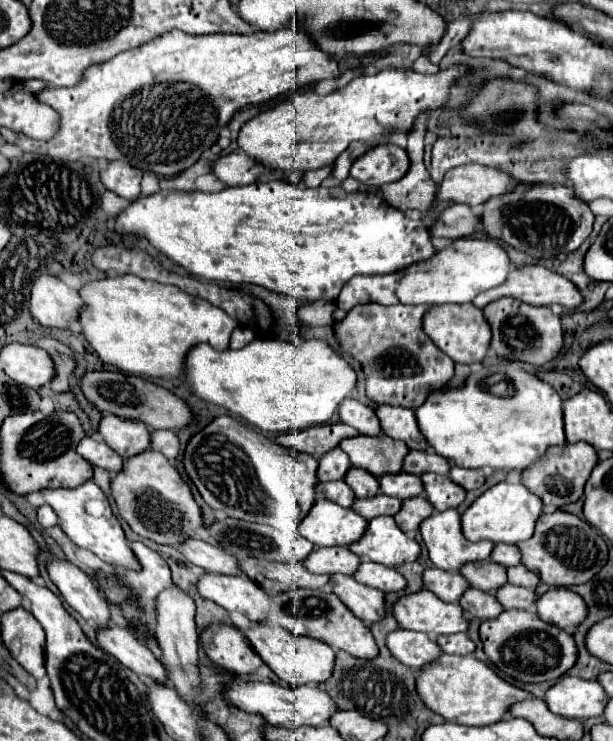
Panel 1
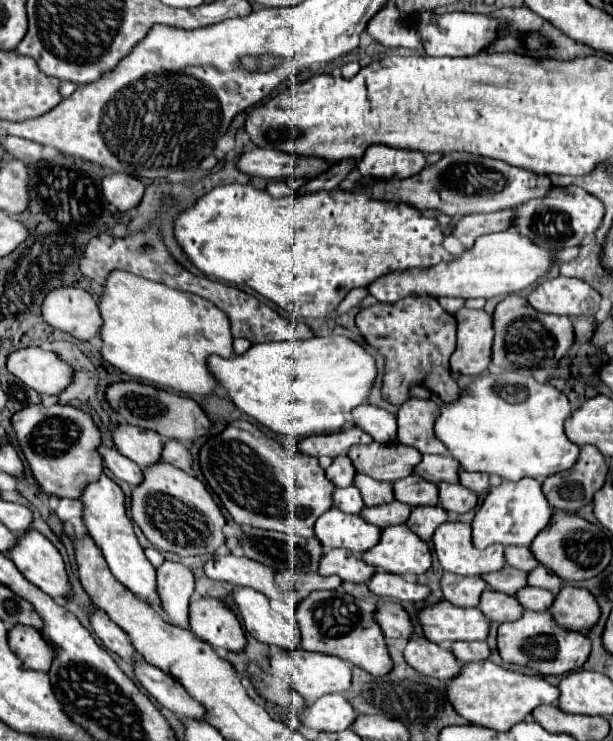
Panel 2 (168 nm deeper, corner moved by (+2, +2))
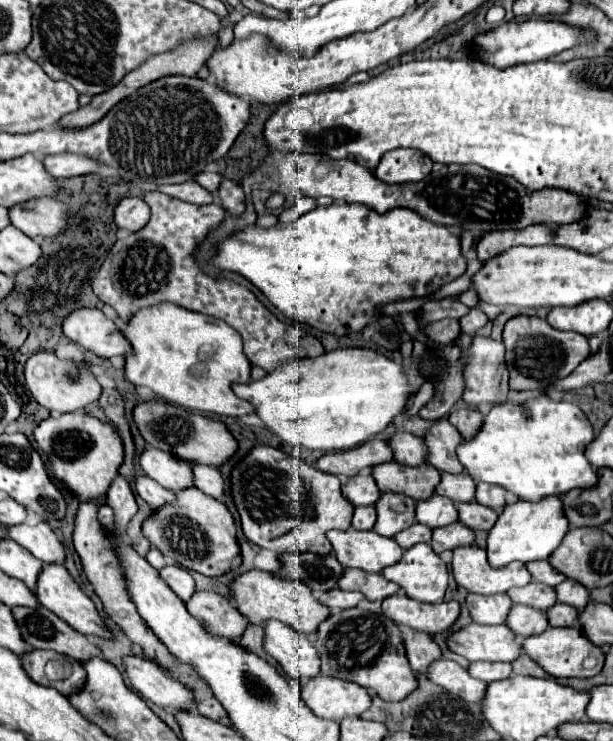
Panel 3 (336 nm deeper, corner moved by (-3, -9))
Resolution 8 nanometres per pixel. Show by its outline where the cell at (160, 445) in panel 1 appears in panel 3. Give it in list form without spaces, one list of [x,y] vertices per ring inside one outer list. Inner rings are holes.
[[[194,464],[194,482],[196,488],[200,488],[204,494],[222,500],[224,498],[224,480],[220,470],[212,468],[212,466],[202,466],[202,464]]]

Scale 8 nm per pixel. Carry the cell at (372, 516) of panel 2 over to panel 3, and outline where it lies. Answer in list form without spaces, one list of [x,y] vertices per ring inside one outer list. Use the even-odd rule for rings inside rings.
[[[414,524],[406,530],[402,530],[400,534],[396,534],[394,540],[406,550],[406,548],[412,548],[414,544],[418,544],[418,542],[430,542],[432,540],[432,530],[424,524]]]

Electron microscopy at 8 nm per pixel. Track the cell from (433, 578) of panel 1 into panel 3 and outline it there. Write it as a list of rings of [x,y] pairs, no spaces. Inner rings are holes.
[[[468,594],[466,606],[476,624],[504,624],[514,602],[506,594],[498,594],[498,596]]]

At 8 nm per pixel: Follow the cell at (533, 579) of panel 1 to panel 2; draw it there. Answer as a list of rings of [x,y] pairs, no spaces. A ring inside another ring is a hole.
[[[537,567],[533,571],[529,571],[529,585],[531,587],[541,587],[541,589],[547,589],[551,591],[553,595],[557,595],[563,587],[563,581],[549,569],[545,567]]]

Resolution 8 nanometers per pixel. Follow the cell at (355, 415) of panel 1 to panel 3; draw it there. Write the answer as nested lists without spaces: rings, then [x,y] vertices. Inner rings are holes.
[[[396,432],[392,438],[392,450],[394,450],[394,460],[404,466],[418,466],[426,464],[426,444],[424,438],[418,438],[414,434],[406,432]]]

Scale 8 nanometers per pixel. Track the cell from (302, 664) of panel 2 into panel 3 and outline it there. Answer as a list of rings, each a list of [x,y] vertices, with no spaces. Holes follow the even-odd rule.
[[[330,676],[310,678],[302,686],[302,696],[316,716],[334,722],[340,722],[346,716],[360,716],[372,704],[366,688]]]

